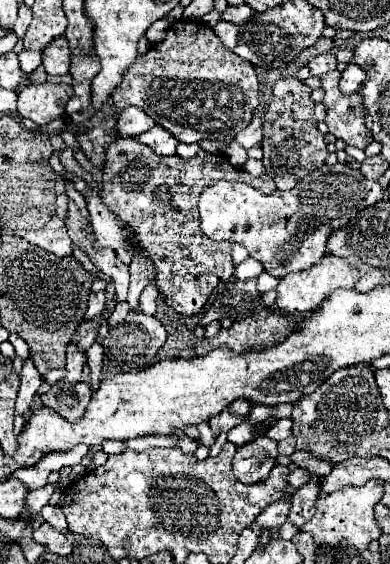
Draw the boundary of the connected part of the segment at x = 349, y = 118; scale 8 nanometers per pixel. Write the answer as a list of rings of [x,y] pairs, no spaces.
[[[338,70],[322,76],[324,104],[328,108],[324,122],[330,130],[330,134],[344,140],[348,146],[356,146],[356,148],[364,150],[372,142],[372,134],[364,126],[360,94],[350,94],[350,96],[340,94],[338,80],[340,80]]]

